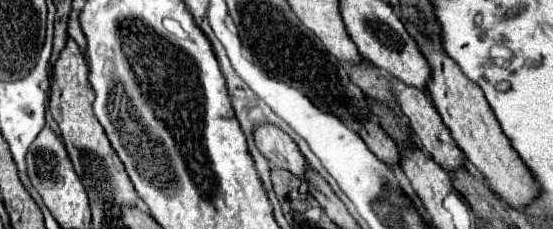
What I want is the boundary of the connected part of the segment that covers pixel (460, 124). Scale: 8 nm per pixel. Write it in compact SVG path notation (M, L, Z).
M423 39L419 43L419 51L427 59L431 67L431 77L427 83L427 91L431 101L441 115L445 127L451 131L451 137L459 145L459 149L467 155L467 159L475 165L475 169L487 179L489 187L511 207L523 209L537 197L537 185L531 179L531 173L523 167L523 161L511 149L507 137L503 135L483 91L463 75L459 65L443 51L441 43L433 39Z

